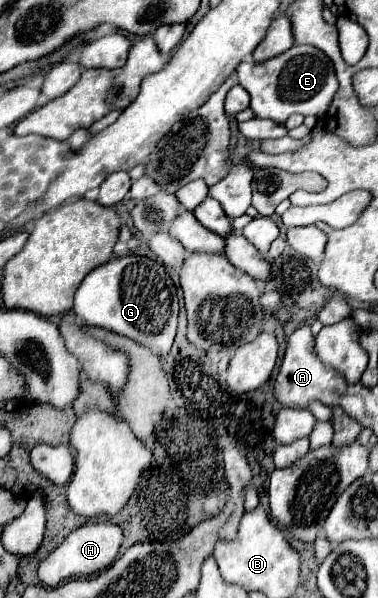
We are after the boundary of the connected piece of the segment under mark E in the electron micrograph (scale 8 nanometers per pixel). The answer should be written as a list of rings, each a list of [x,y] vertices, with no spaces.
[[[294,45],[264,63],[244,61],[238,65],[236,73],[240,85],[250,93],[250,109],[254,115],[258,119],[272,119],[274,123],[286,123],[292,113],[322,117],[338,91],[338,79],[330,59],[312,45]]]

